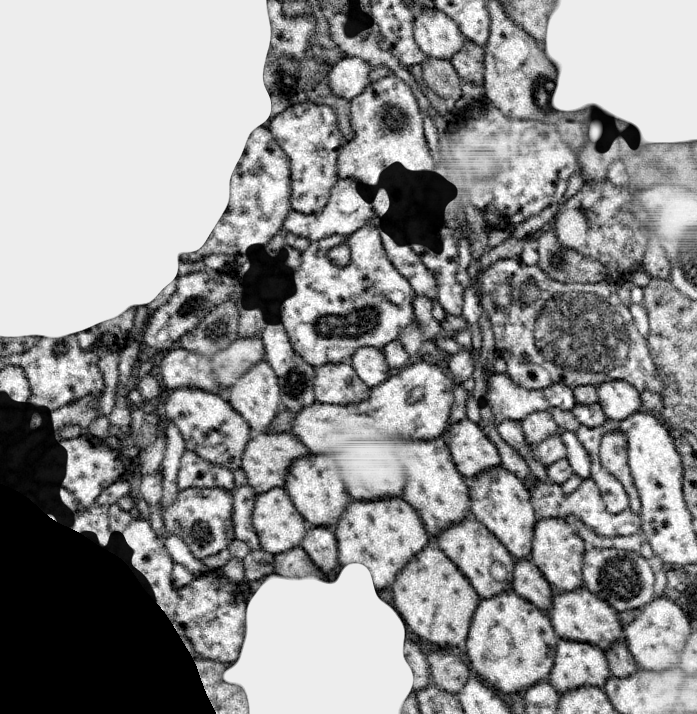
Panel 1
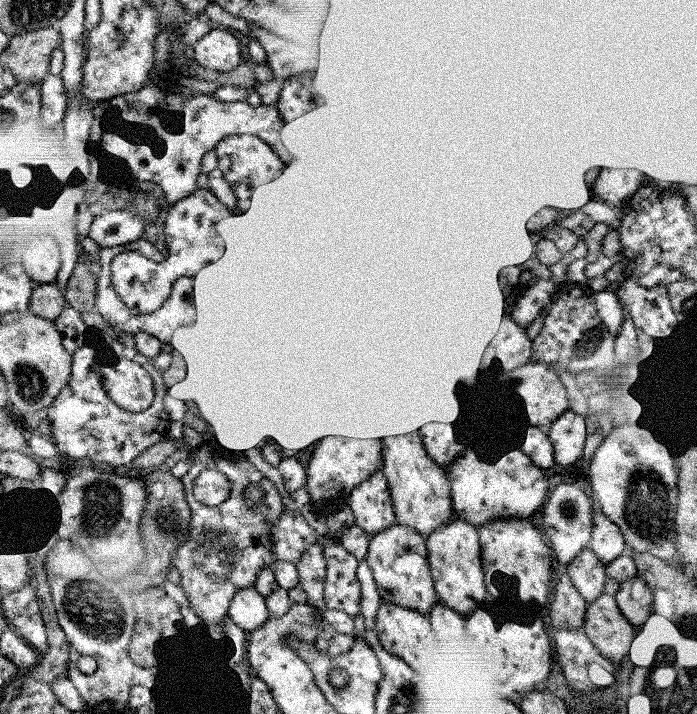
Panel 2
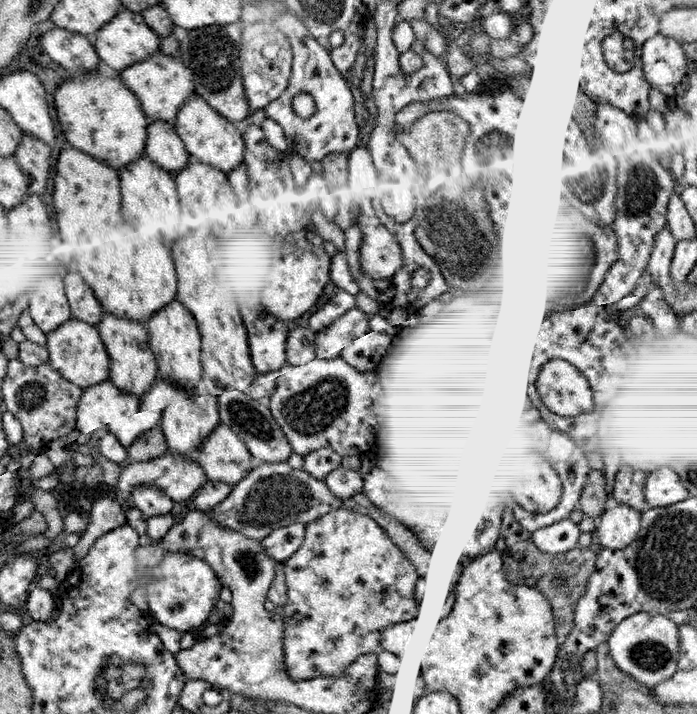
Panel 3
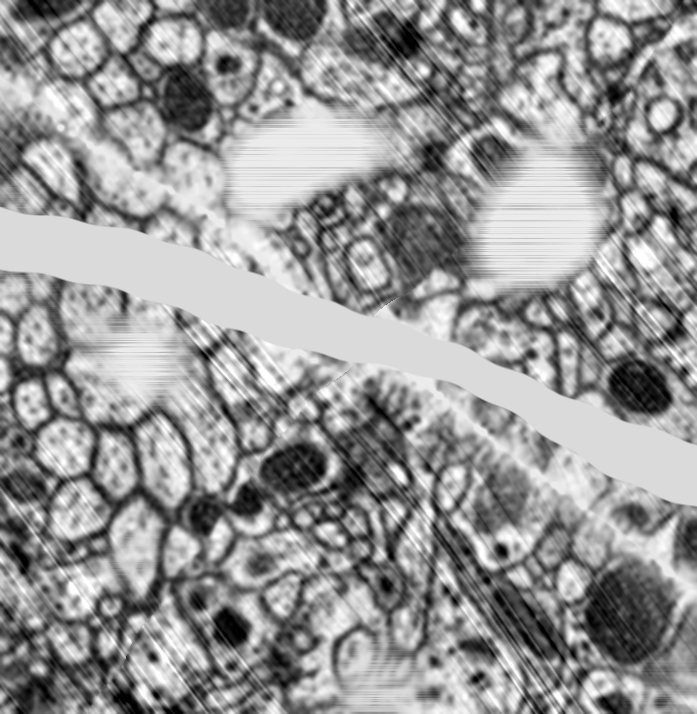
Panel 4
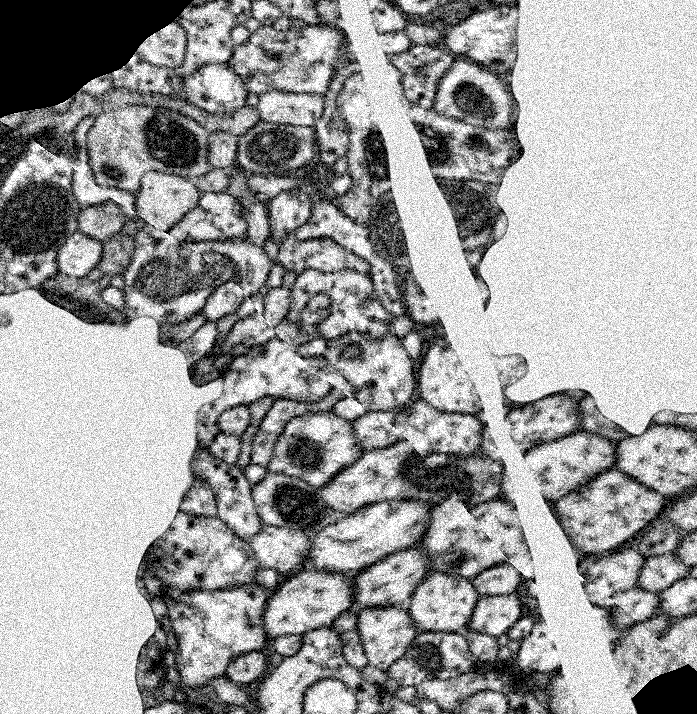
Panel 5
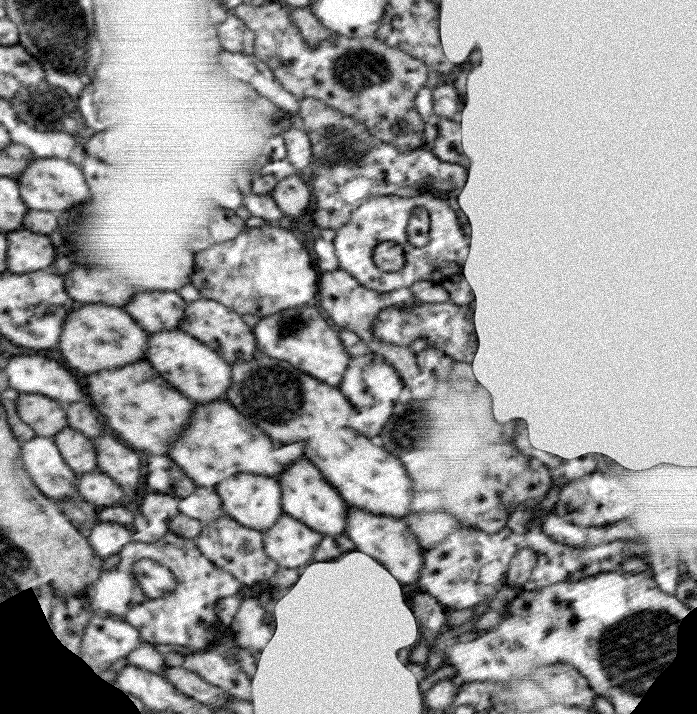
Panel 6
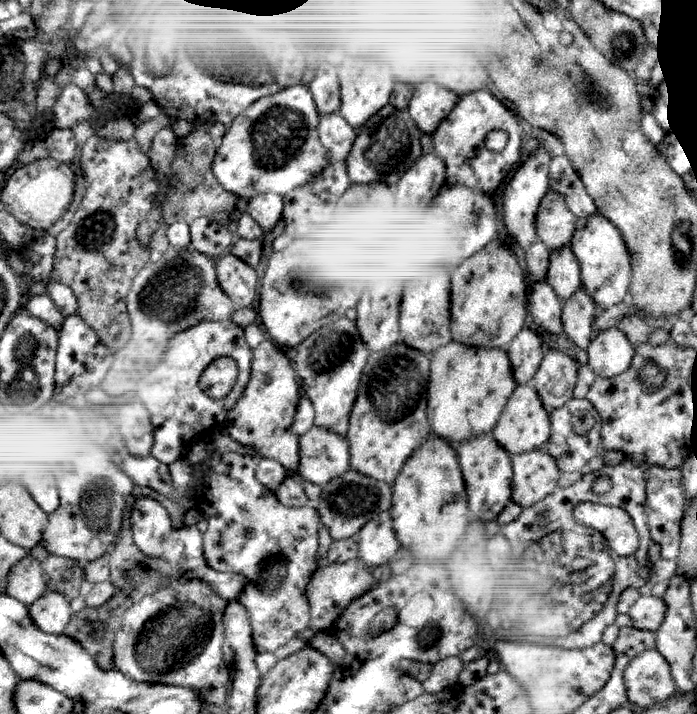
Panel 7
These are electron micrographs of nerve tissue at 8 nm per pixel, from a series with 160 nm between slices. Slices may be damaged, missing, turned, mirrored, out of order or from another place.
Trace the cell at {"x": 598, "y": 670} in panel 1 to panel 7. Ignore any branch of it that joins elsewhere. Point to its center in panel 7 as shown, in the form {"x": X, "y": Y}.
{"x": 427, "y": 104}

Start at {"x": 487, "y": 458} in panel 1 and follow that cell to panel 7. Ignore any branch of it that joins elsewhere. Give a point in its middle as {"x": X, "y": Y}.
{"x": 329, "y": 363}

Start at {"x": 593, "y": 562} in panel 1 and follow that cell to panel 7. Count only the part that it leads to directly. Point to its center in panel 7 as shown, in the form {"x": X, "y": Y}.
{"x": 387, "y": 145}

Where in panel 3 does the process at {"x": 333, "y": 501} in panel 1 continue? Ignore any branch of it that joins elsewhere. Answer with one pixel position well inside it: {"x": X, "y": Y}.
{"x": 134, "y": 364}

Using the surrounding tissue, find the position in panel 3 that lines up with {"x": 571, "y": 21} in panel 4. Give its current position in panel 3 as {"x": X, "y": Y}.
{"x": 622, "y": 27}

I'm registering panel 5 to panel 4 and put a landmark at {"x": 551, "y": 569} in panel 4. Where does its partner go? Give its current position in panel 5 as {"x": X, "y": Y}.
{"x": 107, "y": 264}

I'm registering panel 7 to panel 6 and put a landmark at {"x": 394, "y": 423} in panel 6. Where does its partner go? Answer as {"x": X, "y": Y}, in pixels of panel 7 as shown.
{"x": 373, "y": 477}

